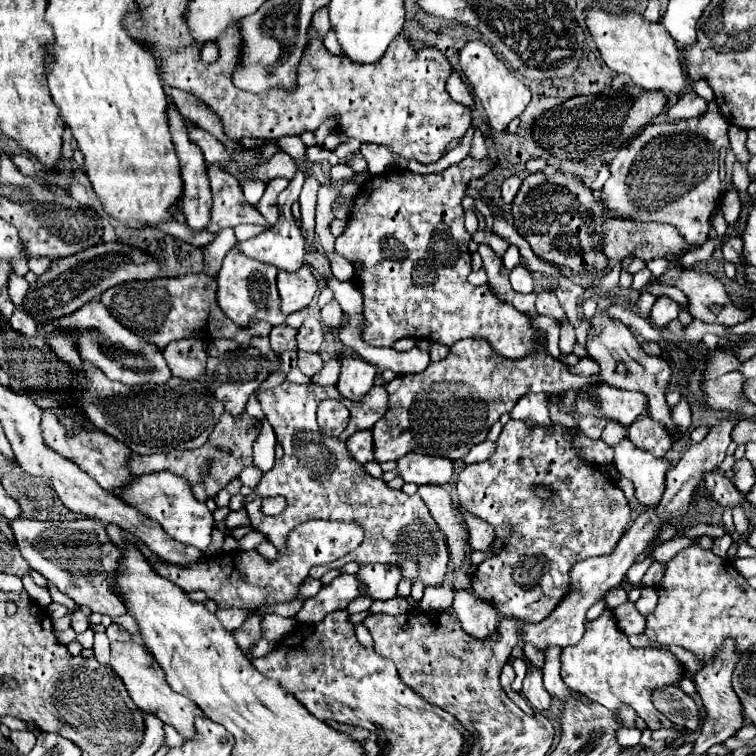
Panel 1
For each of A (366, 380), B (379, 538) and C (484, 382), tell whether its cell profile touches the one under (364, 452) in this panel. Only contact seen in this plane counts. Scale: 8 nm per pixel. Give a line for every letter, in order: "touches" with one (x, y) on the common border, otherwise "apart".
A: apart
B: touches (349, 451)
C: touches (372, 445)

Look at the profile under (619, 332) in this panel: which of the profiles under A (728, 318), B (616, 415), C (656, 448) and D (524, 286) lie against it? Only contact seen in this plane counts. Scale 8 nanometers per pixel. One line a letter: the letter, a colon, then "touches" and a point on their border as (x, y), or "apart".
A: apart
B: touches (629, 390)
C: touches (662, 425)
D: apart

